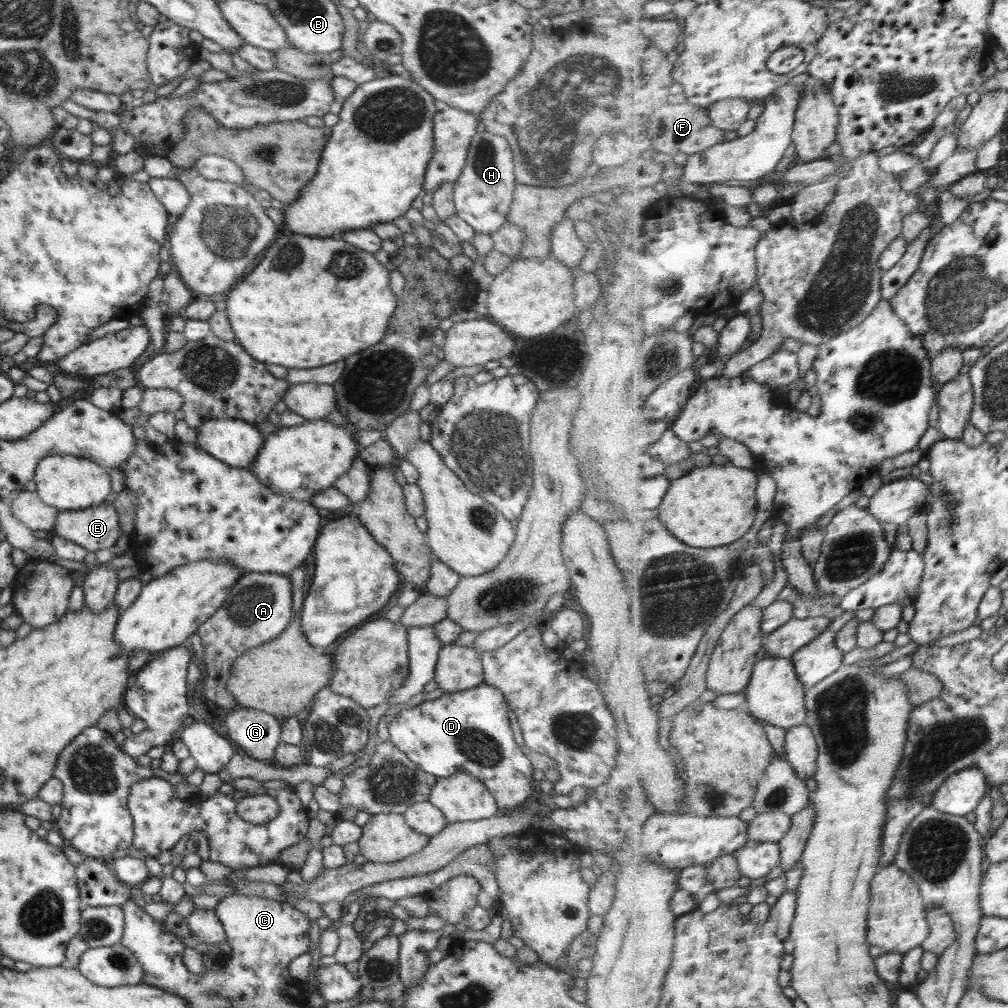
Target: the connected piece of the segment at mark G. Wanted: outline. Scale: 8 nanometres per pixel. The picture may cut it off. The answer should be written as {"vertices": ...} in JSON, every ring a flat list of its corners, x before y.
{"vertices":[[242,707,224,717,228,737,250,758,273,763,281,740,281,723,276,715]]}

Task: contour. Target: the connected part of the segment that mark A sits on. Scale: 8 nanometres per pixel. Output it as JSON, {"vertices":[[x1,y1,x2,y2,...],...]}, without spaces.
{"vertices":[[246,572,232,587,226,601,216,613,202,623,196,632,204,646,202,664,206,666,204,698,209,706,232,708,237,700,226,690,230,668,244,652,276,639,292,619,292,583,290,577,280,573]]}

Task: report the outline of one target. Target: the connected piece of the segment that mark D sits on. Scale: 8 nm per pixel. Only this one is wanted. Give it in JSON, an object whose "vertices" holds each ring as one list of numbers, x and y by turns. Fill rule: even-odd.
{"vertices":[[483,683,402,709,387,729,390,742,418,768,442,778,459,772,475,776,492,793,499,810,508,812,537,796,534,768,514,739,508,711,503,692]]}

